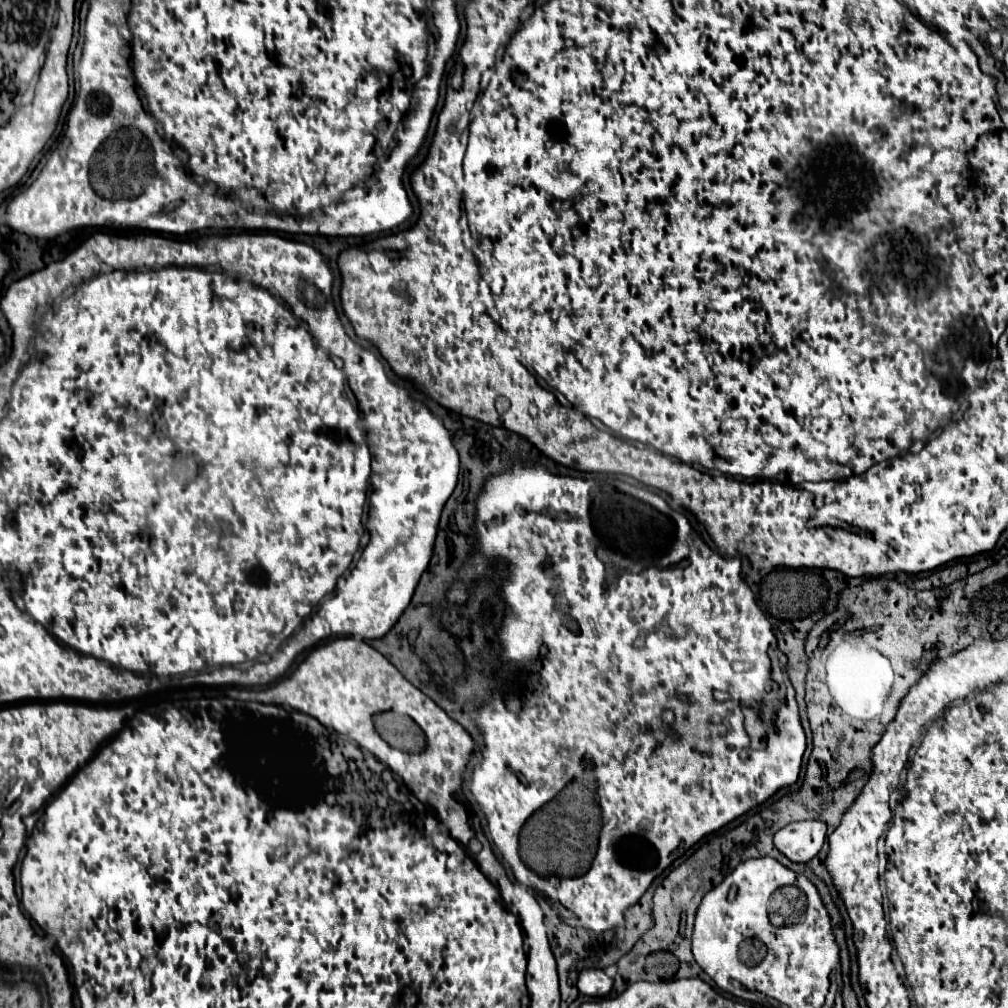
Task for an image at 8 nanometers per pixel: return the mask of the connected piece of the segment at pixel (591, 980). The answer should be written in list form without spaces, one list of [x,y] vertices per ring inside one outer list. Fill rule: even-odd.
[[[585,969],[579,975],[577,989],[587,997],[607,997],[613,987],[613,979],[609,979],[601,969]]]

